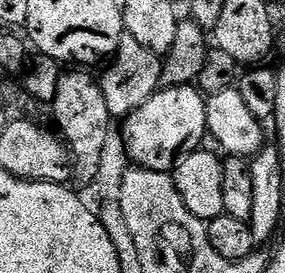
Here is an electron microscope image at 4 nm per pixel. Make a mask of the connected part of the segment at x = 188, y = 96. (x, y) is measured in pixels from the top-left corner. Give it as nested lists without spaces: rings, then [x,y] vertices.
[[[183,84],[178,87],[163,87],[145,103],[123,119],[122,136],[129,161],[135,166],[169,173],[179,156],[185,151],[197,151],[206,138],[207,99],[197,85]]]

